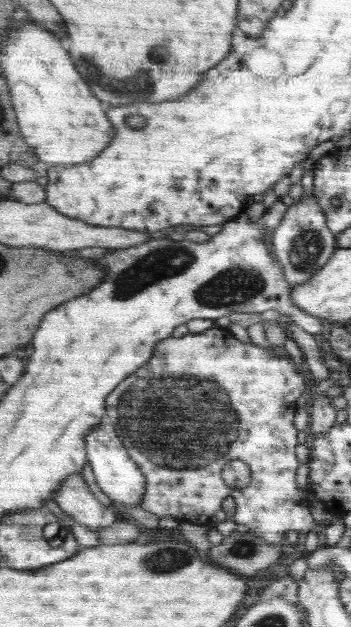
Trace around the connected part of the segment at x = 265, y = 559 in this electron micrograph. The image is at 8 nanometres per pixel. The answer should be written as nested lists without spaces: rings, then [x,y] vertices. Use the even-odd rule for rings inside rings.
[[[232,531],[219,546],[208,552],[217,565],[236,570],[241,576],[254,576],[258,570],[266,569],[282,558],[281,543],[273,546],[254,533]]]

